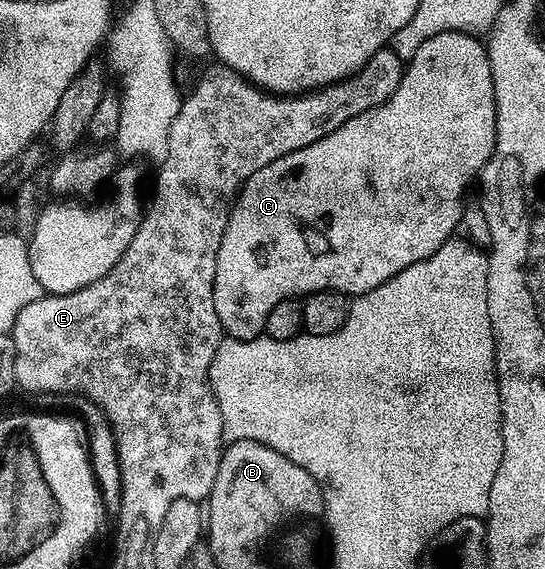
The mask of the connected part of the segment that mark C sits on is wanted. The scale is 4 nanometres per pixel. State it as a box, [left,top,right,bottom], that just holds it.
[214,30,495,340]

